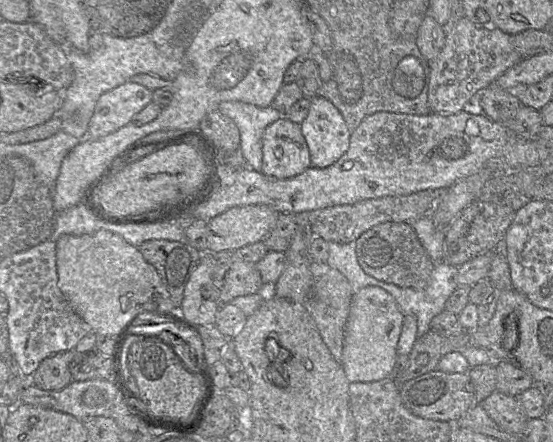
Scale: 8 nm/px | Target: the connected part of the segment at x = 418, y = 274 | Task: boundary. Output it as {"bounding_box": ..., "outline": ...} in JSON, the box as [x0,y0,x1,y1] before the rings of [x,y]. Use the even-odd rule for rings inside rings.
{"bounding_box":[355,222,435,290],"outline":[[[384,222],[375,225],[355,240],[355,251],[363,271],[377,280],[416,290],[426,288],[430,282],[435,262],[421,244],[411,223]]]}

